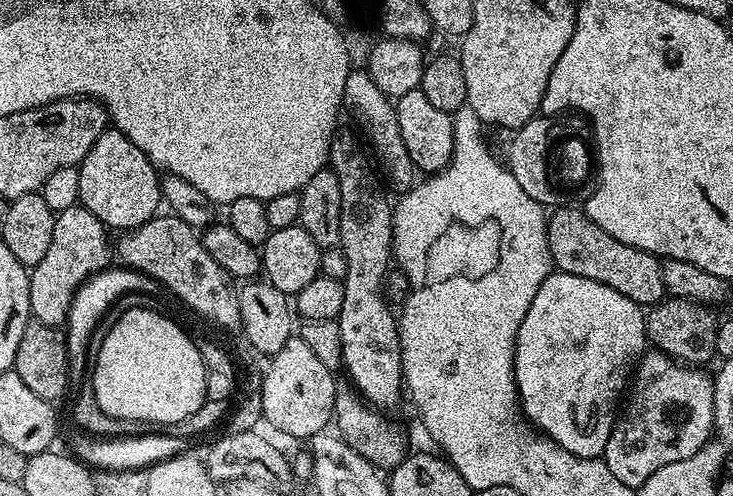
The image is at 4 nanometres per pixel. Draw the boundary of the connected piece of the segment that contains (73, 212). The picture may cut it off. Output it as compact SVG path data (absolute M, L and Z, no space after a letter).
M76 203L70 210L56 213L54 234L50 237L50 246L42 262L30 269L30 310L31 319L37 324L45 324L51 328L67 325L70 306L74 302L76 292L91 276L103 272L113 263L114 248L108 245L109 229L104 227L90 210Z

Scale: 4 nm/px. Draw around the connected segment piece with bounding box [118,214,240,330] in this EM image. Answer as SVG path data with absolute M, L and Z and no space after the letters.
M157 214L142 226L125 231L118 244L118 260L133 272L148 276L157 285L169 288L188 308L213 320L220 328L240 328L237 289L228 272L210 258L201 233L173 214Z

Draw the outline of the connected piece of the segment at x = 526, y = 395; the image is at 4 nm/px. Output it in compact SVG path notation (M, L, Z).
M559 270L553 271L551 276L538 286L538 294L534 294L534 302L530 302L530 310L526 310L526 318L522 318L522 326L516 335L516 391L520 398L520 407L523 415L543 435L549 436L554 443L570 450L570 454L581 456L587 460L603 457L606 442L612 433L612 425L618 419L618 405L621 403L620 395L625 395L630 384L630 377L641 356L646 351L646 312L639 304L635 304L626 294L618 294L618 290L610 290L602 282L594 282L590 278L578 278L574 274L566 274Z

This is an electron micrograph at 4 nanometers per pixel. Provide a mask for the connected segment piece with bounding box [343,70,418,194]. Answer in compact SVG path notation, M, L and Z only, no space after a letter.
M353 70L353 71L349 72L348 77L346 78L346 90L344 91L343 107L346 109L347 115L348 115L348 112L349 112L349 114L352 115L354 119L356 119L357 126L360 127L361 130L364 131L366 135L368 135L369 142L372 143L374 147L376 147L376 156L377 157L375 156L375 159L378 161L378 164L379 164L379 160L378 159L380 159L380 164L381 165L379 164L379 167L382 169L382 172L383 172L383 168L382 167L384 167L384 172L385 173L383 172L383 175L386 177L386 180L387 180L387 176L386 175L388 175L388 180L389 180L390 183L393 184L394 187L397 188L397 190L398 190L397 193L403 194L403 193L407 192L409 188L413 187L414 181L417 179L417 176L418 176L418 170L416 169L416 167L414 166L414 162L410 158L410 150L406 150L406 142L402 142L402 130L398 130L398 114L396 113L396 105L395 105L395 103L393 103L393 101L390 99L390 97L388 97L386 94L382 94L382 90L378 90L378 85L376 85L376 83L374 82L374 78L370 78L370 74L367 72L367 70L360 70L360 72L359 72L359 70Z

